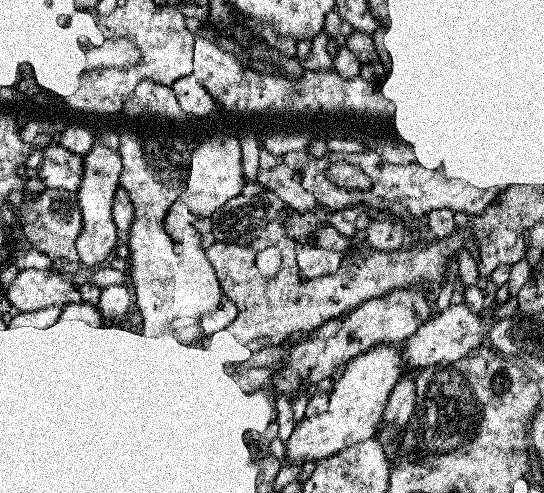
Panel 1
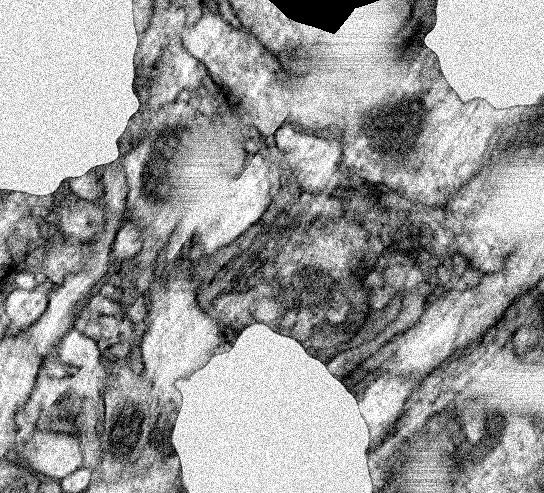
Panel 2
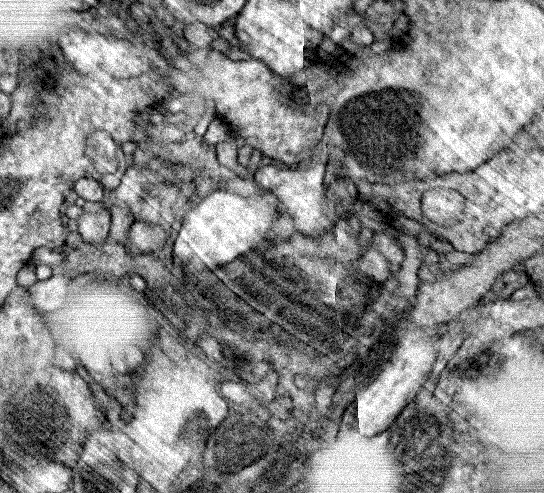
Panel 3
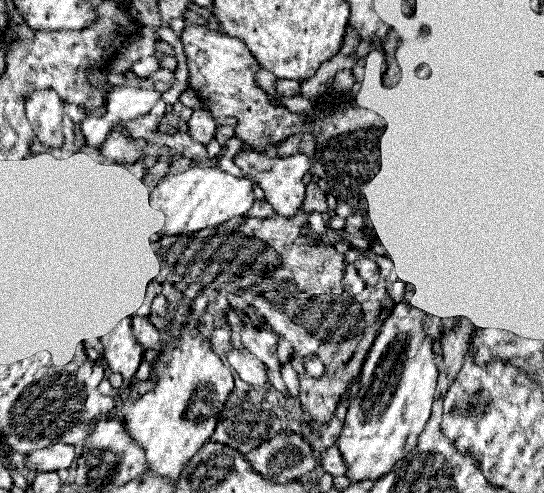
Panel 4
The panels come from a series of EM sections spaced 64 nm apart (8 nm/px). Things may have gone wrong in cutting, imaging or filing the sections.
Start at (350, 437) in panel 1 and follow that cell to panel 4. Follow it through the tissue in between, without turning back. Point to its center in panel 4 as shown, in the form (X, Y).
(382, 424)

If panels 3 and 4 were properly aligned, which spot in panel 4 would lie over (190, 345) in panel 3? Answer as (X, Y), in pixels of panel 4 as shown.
(199, 313)

